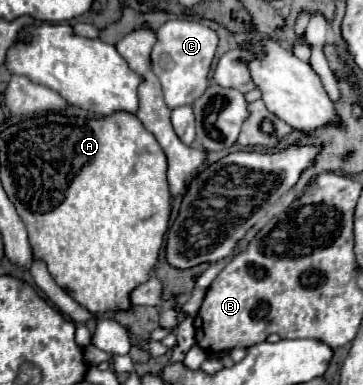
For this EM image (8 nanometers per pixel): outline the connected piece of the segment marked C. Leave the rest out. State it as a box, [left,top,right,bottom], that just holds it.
[152,20,218,108]

